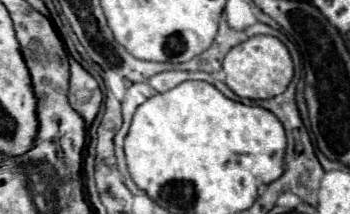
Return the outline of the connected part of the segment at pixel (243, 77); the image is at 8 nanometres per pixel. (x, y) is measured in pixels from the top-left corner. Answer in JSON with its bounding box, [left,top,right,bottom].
[224,35,294,99]

